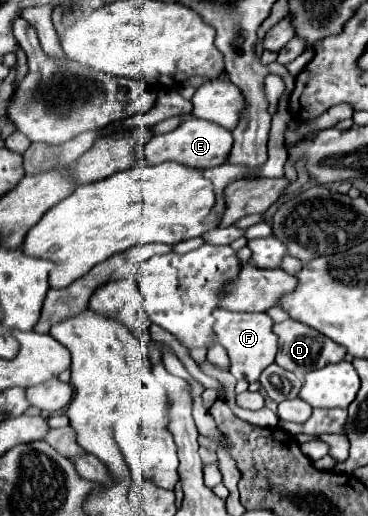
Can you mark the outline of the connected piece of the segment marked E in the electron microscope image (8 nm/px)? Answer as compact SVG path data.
M189 117L177 129L173 129L169 133L153 135L147 143L143 143L139 147L139 157L147 165L159 165L163 161L175 161L175 163L183 163L183 165L193 167L193 169L209 169L209 167L217 167L217 165L227 161L227 153L231 151L231 145L233 145L231 131L227 131L227 129L223 129L211 121Z

